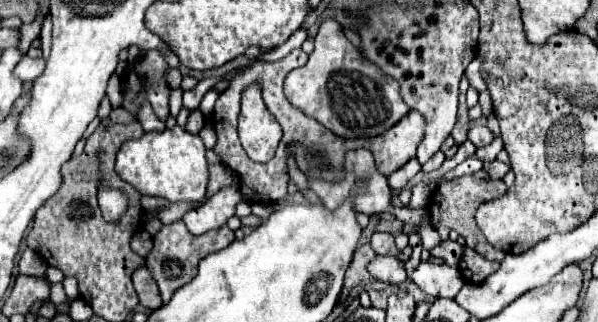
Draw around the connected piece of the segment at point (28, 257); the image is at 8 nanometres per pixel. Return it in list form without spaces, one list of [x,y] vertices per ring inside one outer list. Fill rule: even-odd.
[[[27,248],[19,260],[19,272],[27,276],[45,278],[45,270],[47,270],[47,262],[41,256],[37,256],[31,248]]]

